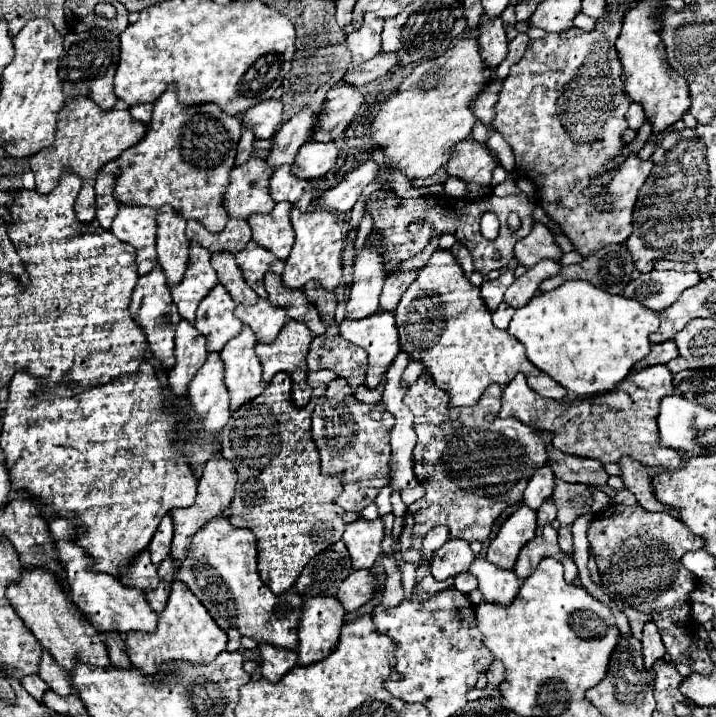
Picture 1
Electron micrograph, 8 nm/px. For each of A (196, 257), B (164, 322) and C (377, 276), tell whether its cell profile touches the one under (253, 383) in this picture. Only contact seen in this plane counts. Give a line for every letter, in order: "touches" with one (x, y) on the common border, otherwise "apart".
A: apart
B: apart
C: apart

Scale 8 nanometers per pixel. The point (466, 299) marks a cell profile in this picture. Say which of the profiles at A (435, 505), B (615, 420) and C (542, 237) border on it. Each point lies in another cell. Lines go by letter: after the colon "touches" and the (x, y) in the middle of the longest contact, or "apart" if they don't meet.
A: touches (449, 394)
B: touches (532, 387)
C: apart

